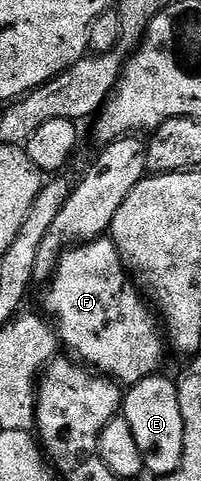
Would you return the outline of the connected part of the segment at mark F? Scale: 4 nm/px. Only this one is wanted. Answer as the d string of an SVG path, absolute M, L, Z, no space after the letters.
M110 238L89 240L66 249L60 256L59 264L46 288L42 311L53 321L62 347L68 348L72 352L68 353L76 361L114 380L120 386L141 382L145 378L156 375L162 369L159 367L163 364L165 336L161 331L160 321L152 305L139 291L139 285L135 283L131 273L123 264L114 240Z

